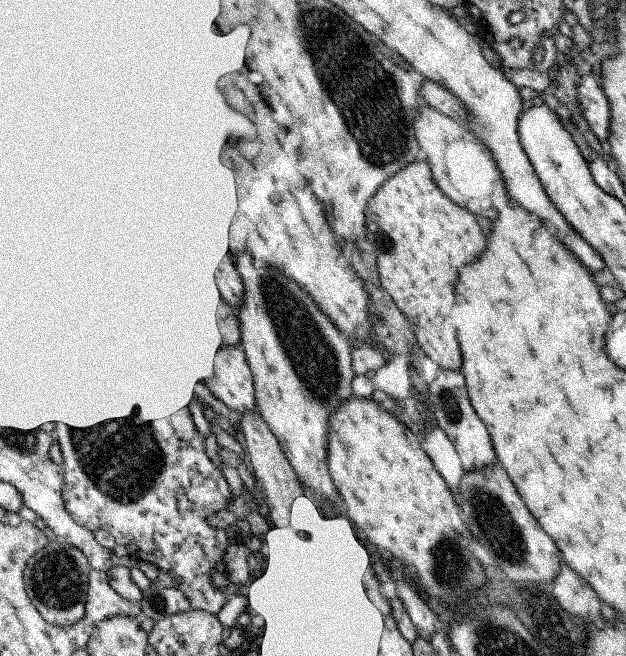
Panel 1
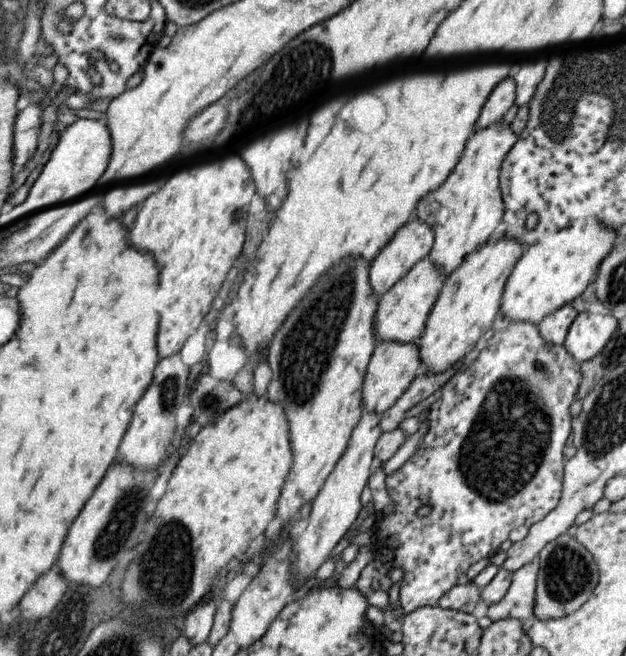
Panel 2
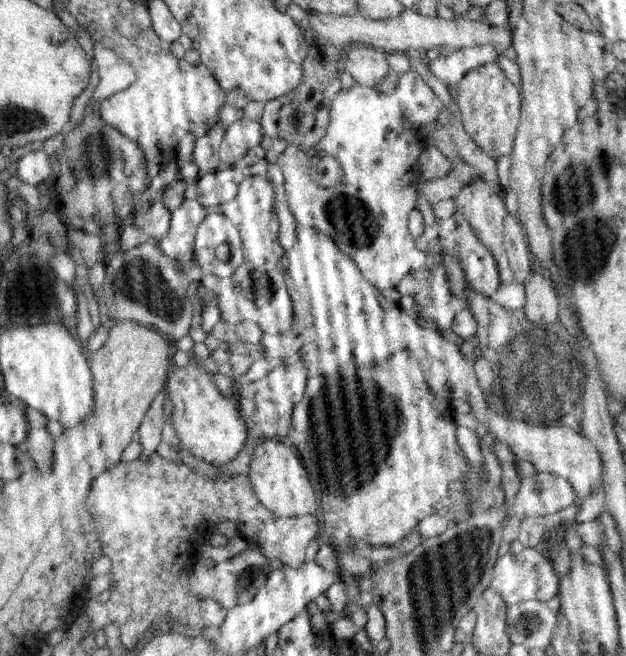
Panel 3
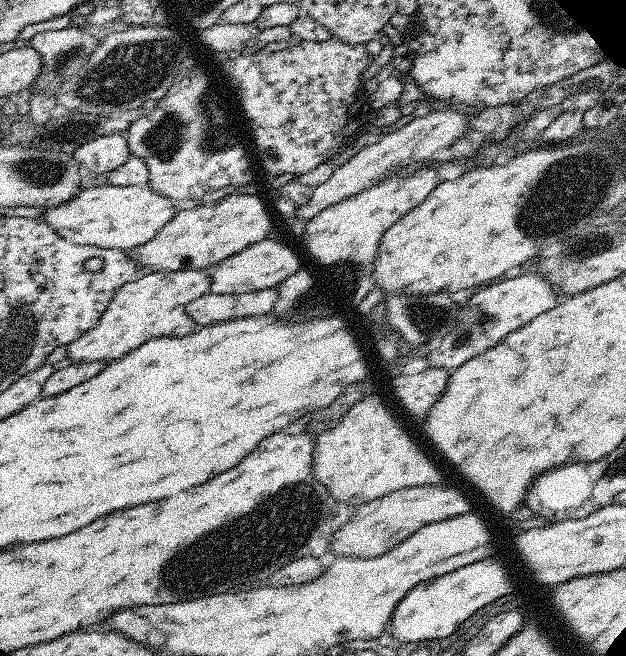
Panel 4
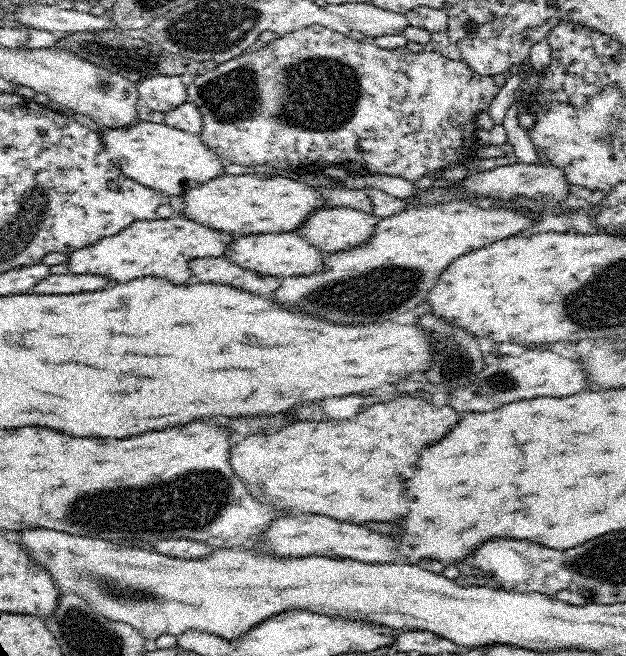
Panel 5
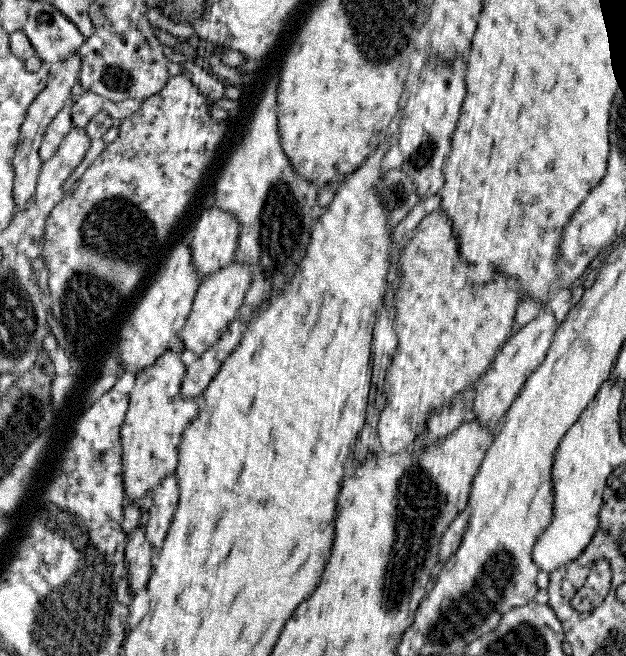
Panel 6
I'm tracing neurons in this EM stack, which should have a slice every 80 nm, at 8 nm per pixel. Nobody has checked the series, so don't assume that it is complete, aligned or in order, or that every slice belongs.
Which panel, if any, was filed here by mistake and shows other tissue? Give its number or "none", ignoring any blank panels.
3

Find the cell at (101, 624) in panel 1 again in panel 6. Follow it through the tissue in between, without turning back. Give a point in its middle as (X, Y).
(54, 37)

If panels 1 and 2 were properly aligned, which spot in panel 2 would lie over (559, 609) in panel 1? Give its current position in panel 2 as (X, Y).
(63, 599)

